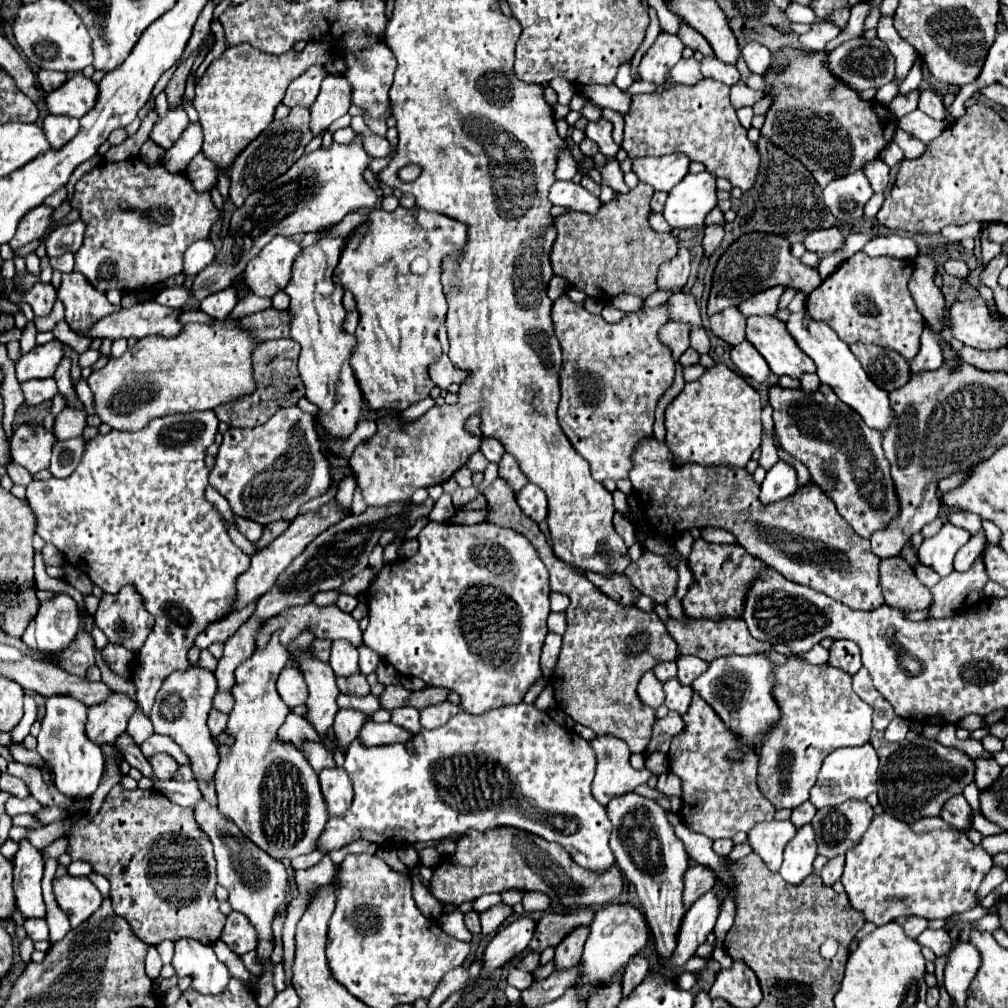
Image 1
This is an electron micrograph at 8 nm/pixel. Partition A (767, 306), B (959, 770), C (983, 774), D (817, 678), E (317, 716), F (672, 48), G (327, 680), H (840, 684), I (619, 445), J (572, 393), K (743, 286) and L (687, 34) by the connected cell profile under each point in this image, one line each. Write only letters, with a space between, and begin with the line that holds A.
A
B
C
D H
E G
F
I J
K
L

